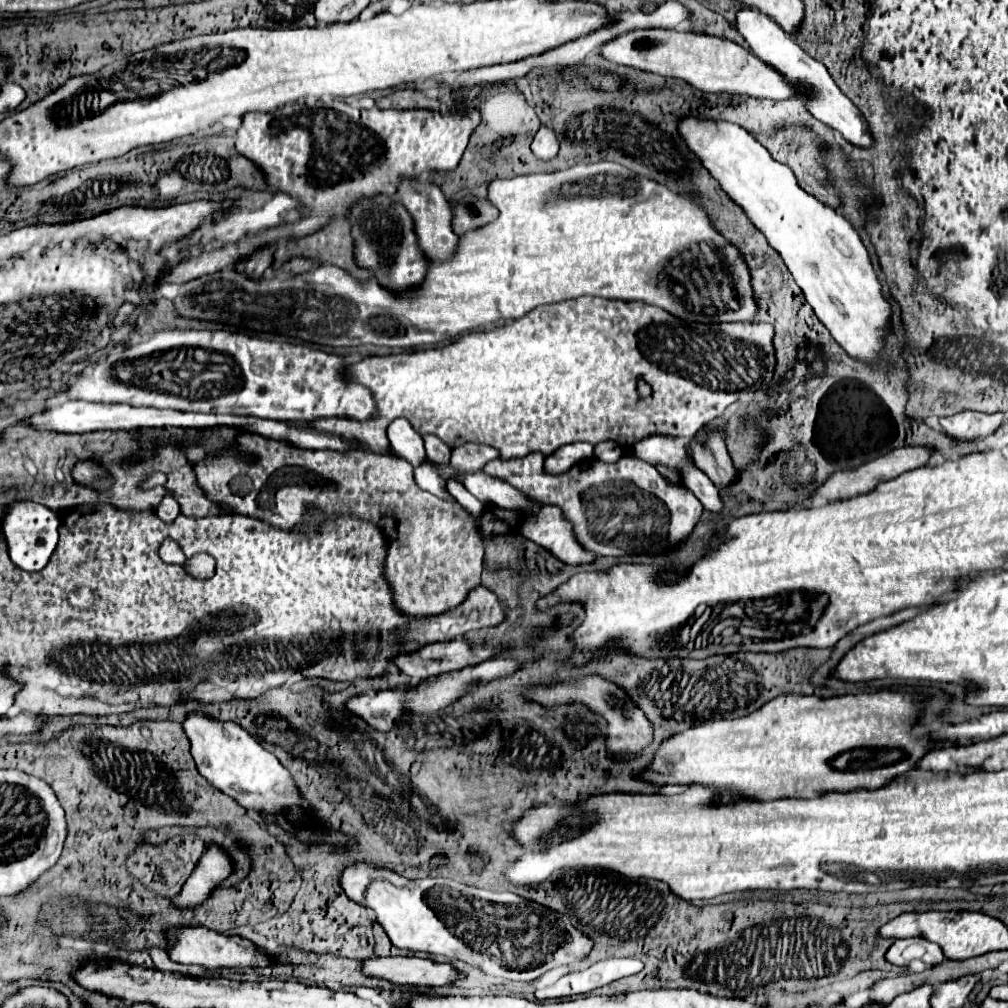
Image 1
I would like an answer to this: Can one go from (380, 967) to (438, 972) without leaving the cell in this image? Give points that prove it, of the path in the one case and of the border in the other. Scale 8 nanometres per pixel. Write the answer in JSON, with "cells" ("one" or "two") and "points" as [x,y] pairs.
{"cells":"one","points":[[431,970]]}

